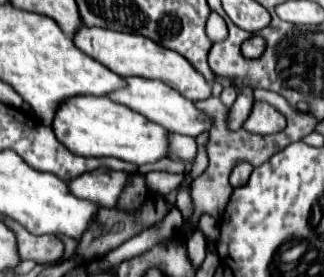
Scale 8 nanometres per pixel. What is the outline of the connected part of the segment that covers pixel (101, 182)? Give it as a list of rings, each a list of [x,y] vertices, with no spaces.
[[[90,171],[68,183],[68,189],[82,199],[88,199],[100,207],[114,207],[124,185],[128,183],[128,173],[124,171]]]

